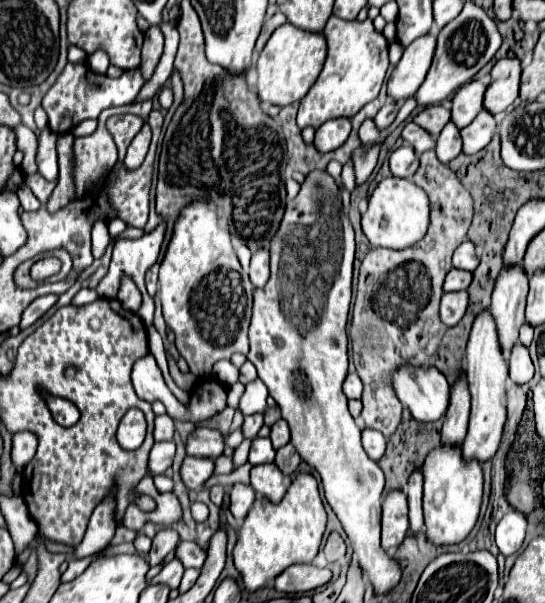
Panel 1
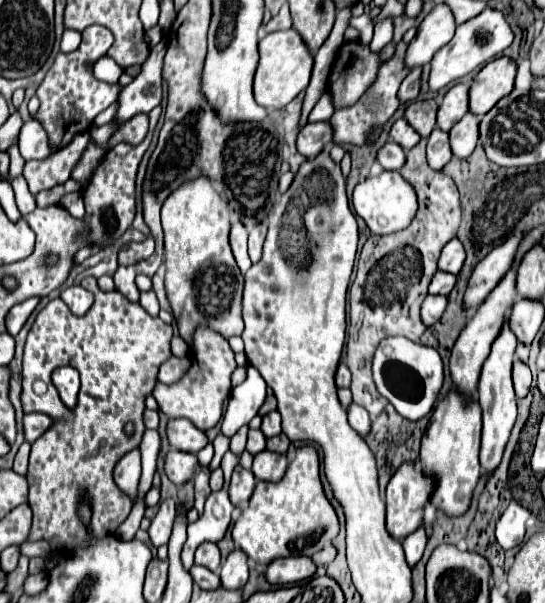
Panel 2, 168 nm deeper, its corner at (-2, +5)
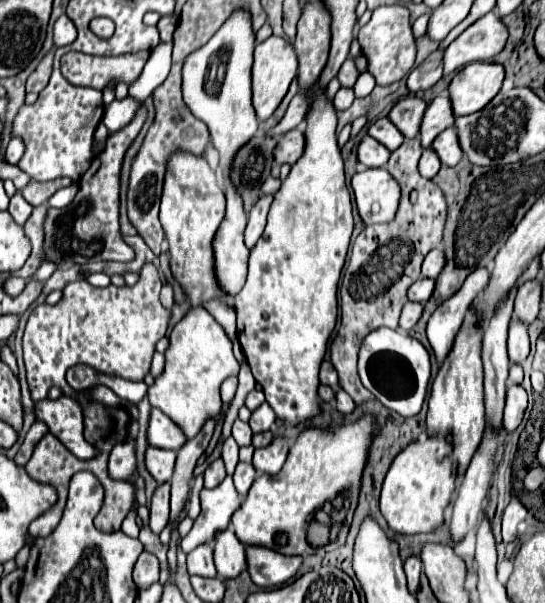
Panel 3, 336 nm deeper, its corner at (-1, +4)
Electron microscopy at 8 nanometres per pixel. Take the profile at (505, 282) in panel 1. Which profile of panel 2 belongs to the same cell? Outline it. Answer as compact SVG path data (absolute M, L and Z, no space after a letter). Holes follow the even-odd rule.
M502 328L502 334L494 340L492 344L492 352L486 358L484 366L482 366L482 374L480 374L480 382L478 382L478 400L482 406L482 446L480 446L480 470L482 476L486 474L488 478L492 476L492 472L498 468L506 442L510 438L512 426L516 422L516 396L514 396L514 388L512 388L512 360L514 360L514 350L516 350L516 340L514 334L510 332L510 328Z

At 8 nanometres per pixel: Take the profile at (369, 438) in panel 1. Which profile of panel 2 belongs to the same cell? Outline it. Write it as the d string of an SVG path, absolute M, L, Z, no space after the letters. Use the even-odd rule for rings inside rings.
M352 402L346 412L348 412L348 424L350 424L358 434L366 436L366 434L370 432L370 416L366 414L366 410L364 410L362 406L358 406L358 404Z

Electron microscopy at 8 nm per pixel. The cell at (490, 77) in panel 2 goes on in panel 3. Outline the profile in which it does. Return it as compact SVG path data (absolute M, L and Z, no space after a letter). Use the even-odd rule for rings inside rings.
M473 63L463 67L451 81L449 93L457 117L481 111L501 89L505 67L499 63Z

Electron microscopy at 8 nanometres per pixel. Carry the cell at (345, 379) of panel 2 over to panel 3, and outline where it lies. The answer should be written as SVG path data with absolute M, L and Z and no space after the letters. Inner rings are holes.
M329 355L325 357L325 361L323 361L323 365L321 365L321 373L319 373L319 377L321 377L321 383L323 385L329 385L329 387L339 387L339 379L337 379L337 371L335 371L335 367L329 363Z

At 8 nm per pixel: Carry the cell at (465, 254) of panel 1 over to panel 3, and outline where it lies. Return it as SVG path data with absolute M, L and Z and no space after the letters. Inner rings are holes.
M433 249L425 261L423 261L423 277L431 277L437 279L437 275L443 271L445 267L445 251L443 249Z

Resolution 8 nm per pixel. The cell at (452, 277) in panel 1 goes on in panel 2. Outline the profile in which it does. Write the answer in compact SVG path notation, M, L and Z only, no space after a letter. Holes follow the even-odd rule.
M436 272L430 286L428 286L428 294L450 294L450 290L454 288L454 274L446 274L446 272Z

